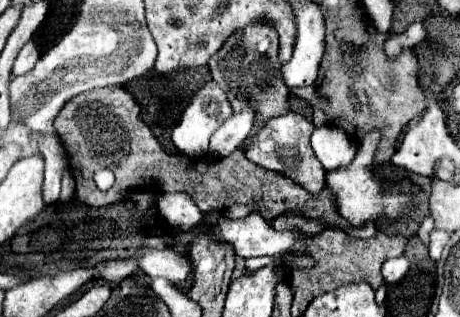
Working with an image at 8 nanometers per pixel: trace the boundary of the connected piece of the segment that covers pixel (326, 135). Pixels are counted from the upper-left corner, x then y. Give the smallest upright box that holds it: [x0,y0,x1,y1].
[311,125,357,173]

